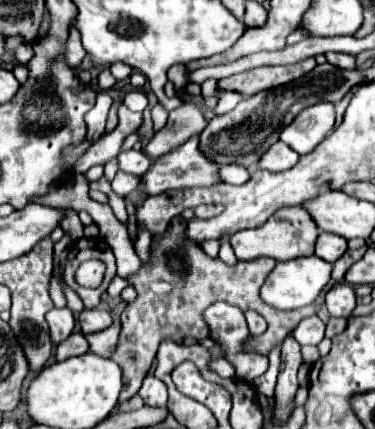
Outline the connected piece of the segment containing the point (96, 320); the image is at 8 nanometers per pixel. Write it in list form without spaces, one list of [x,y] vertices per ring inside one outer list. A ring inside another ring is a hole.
[[[85,309],[79,315],[79,323],[81,323],[81,331],[83,333],[95,333],[101,329],[107,329],[111,325],[111,313],[105,309]]]

